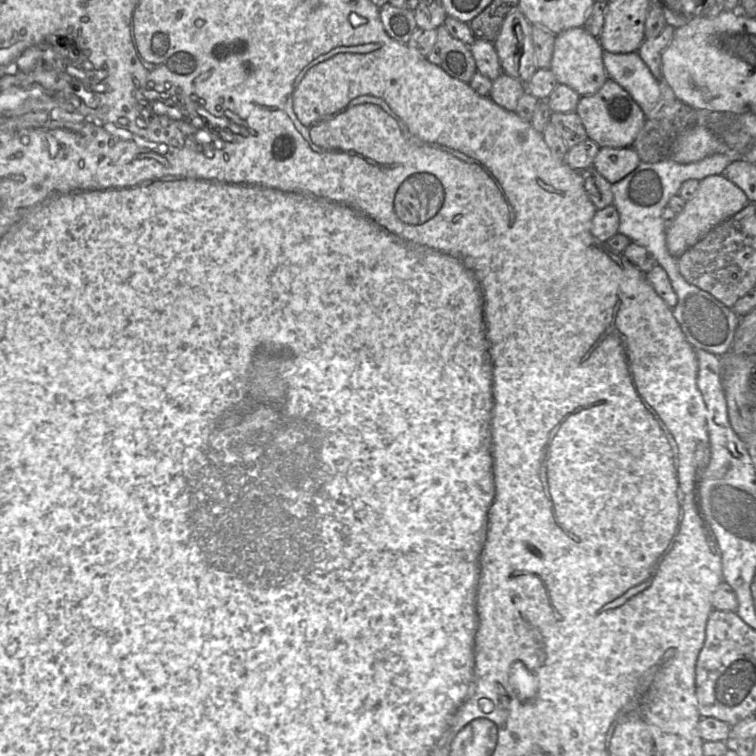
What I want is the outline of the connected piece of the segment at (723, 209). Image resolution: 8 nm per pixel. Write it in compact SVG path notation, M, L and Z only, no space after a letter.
M712 175L700 181L694 197L686 202L683 211L676 216L672 226L666 230L669 253L676 259L699 242L714 227L729 219L751 203L746 194L725 175Z

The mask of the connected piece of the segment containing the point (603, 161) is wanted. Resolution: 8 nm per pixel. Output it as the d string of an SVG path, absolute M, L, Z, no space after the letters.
M631 146L622 148L600 147L592 167L612 184L623 179L640 163L639 155Z

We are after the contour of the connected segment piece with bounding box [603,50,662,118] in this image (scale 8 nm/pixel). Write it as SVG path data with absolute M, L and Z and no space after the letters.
M603 50L603 65L608 78L626 90L648 118L662 95L659 82L637 51L610 53Z

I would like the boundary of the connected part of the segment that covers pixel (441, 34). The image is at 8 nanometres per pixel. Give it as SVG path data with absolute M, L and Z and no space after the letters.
M443 25L436 30L436 42L426 59L439 66L449 76L469 83L476 72L470 46L453 38Z

